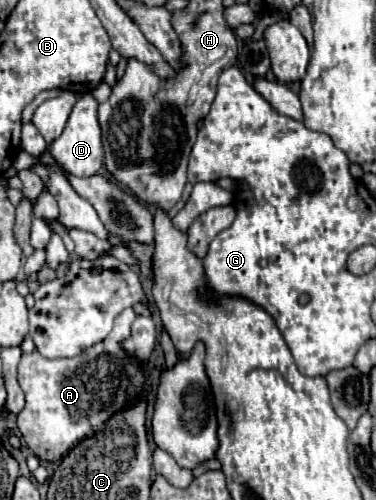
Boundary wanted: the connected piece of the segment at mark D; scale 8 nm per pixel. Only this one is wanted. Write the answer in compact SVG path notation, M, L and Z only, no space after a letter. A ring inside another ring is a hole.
M90 94L80 98L70 112L64 132L60 134L60 138L56 138L48 146L50 154L56 158L60 168L68 174L92 176L100 170L100 166L104 162L104 148L102 148L102 136L100 136L100 126L98 126L98 118L96 118L96 108L98 108L98 102Z

